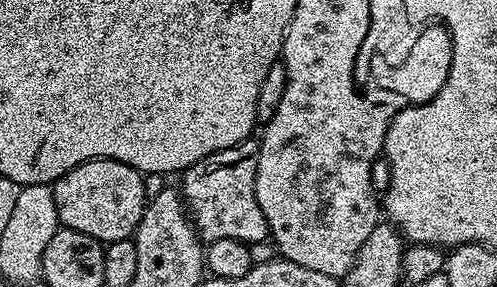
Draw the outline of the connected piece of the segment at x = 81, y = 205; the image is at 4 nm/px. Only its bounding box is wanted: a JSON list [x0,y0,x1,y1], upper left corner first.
[52,161,144,243]

